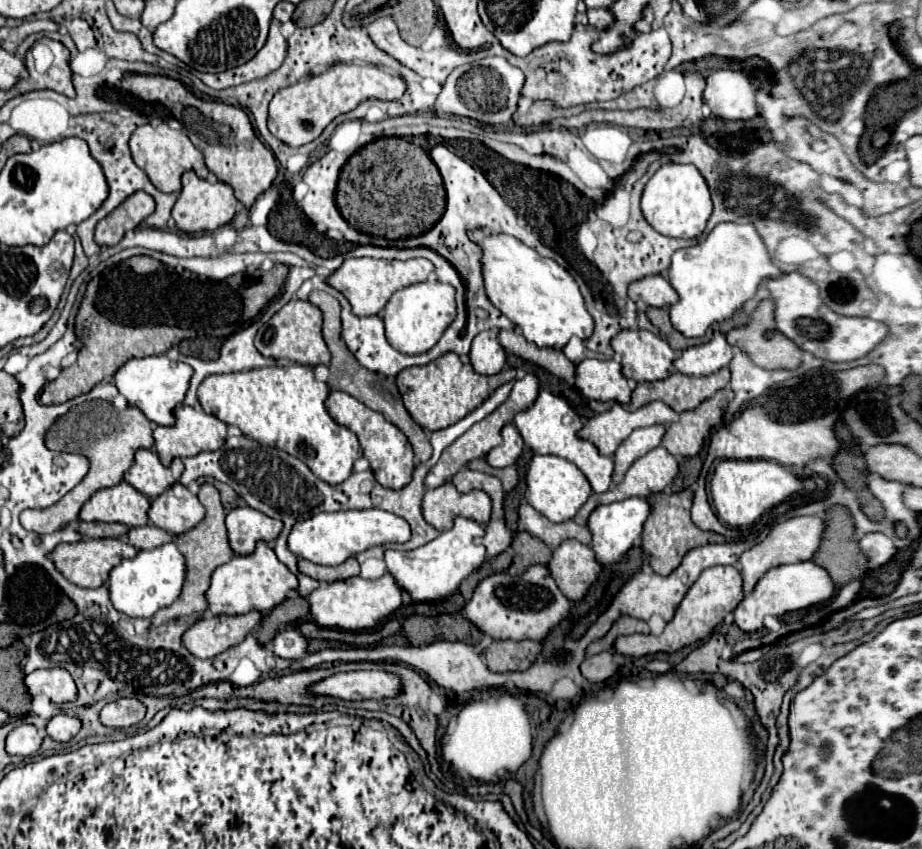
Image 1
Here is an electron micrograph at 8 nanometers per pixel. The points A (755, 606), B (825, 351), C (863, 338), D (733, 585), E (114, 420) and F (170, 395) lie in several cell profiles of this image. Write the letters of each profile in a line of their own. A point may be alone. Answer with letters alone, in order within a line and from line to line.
A
B C
D
E
F

